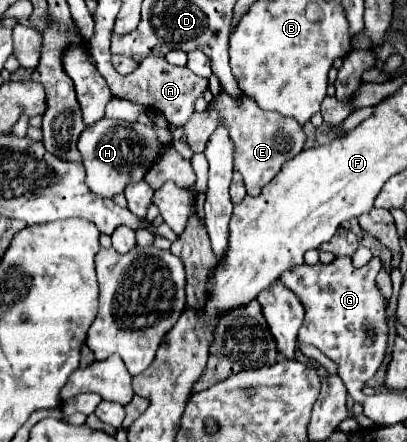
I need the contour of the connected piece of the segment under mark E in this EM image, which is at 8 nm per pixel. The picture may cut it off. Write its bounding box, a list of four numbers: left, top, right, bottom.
[184,91,306,195]

